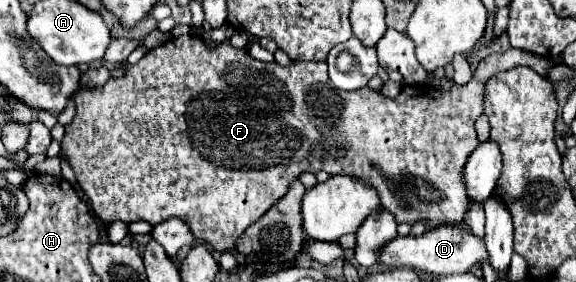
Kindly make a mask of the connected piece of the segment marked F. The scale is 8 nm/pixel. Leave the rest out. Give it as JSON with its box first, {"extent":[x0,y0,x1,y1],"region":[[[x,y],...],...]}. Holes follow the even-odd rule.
{"extent":[61,35,553,251],"region":[[[195,35],[171,37],[165,45],[157,47],[157,49],[151,49],[139,63],[135,63],[135,65],[123,63],[123,71],[125,71],[123,77],[119,77],[119,79],[111,77],[101,89],[85,89],[85,91],[79,89],[73,95],[75,105],[77,105],[77,113],[75,113],[73,121],[65,127],[65,137],[61,141],[61,157],[75,171],[79,187],[87,195],[93,213],[103,221],[105,227],[109,227],[115,221],[123,221],[123,223],[147,221],[151,225],[159,225],[159,223],[163,223],[163,221],[167,221],[171,217],[177,217],[177,219],[187,223],[187,227],[191,229],[191,233],[193,233],[193,237],[197,241],[205,241],[217,251],[231,251],[235,247],[235,241],[239,239],[239,235],[251,223],[255,223],[275,201],[279,201],[287,193],[287,187],[289,187],[289,183],[293,179],[297,179],[303,171],[317,173],[319,169],[325,169],[329,175],[353,175],[353,177],[359,177],[361,181],[369,183],[377,191],[377,195],[381,199],[381,205],[389,213],[395,215],[397,223],[413,225],[415,221],[425,219],[429,227],[437,227],[441,223],[453,225],[453,223],[461,223],[463,213],[467,211],[467,205],[469,205],[469,199],[465,195],[465,185],[463,185],[463,173],[461,171],[463,171],[463,165],[465,165],[469,153],[479,145],[473,123],[485,111],[483,109],[483,89],[485,89],[487,81],[495,73],[503,73],[503,71],[513,69],[517,65],[527,65],[527,67],[535,69],[535,73],[539,73],[543,77],[547,77],[549,69],[553,67],[553,63],[547,57],[539,57],[535,53],[527,53],[527,51],[519,51],[519,49],[507,49],[505,53],[495,53],[495,55],[485,57],[477,65],[477,69],[475,69],[475,73],[473,73],[473,77],[471,77],[471,81],[467,85],[453,85],[451,91],[437,91],[437,89],[427,87],[427,85],[405,85],[395,99],[387,99],[387,97],[383,97],[381,93],[377,93],[377,91],[373,91],[369,87],[363,87],[363,89],[357,89],[357,91],[347,91],[347,93],[331,87],[331,81],[327,77],[327,63],[325,61],[319,61],[319,63],[305,63],[305,61],[297,63],[297,61],[293,61],[289,67],[283,67],[283,65],[277,65],[275,61],[273,63],[261,63],[261,61],[249,57],[245,49],[235,49],[227,41],[221,47],[217,47],[213,51],[207,51],[203,39],[197,39]],[[401,105],[411,105],[411,107],[407,107],[409,113],[411,113],[409,115],[411,121],[413,121],[413,115],[415,115],[415,121],[411,125],[407,121],[401,123]],[[401,131],[417,131],[417,137],[413,137],[413,141],[411,141],[413,145],[409,145],[409,149],[401,149]],[[315,149],[321,149],[323,155],[325,155],[321,163],[311,163],[309,161],[311,155],[315,153]]]}

